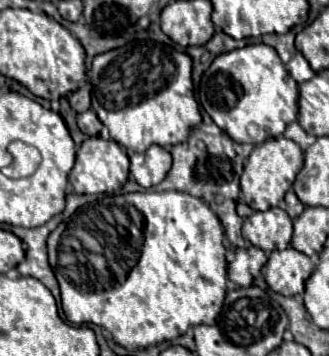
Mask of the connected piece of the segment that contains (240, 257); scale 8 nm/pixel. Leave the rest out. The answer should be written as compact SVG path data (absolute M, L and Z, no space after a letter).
M236 249L232 261L228 263L228 279L238 283L240 287L248 287L252 283L250 275L250 255L246 249Z

